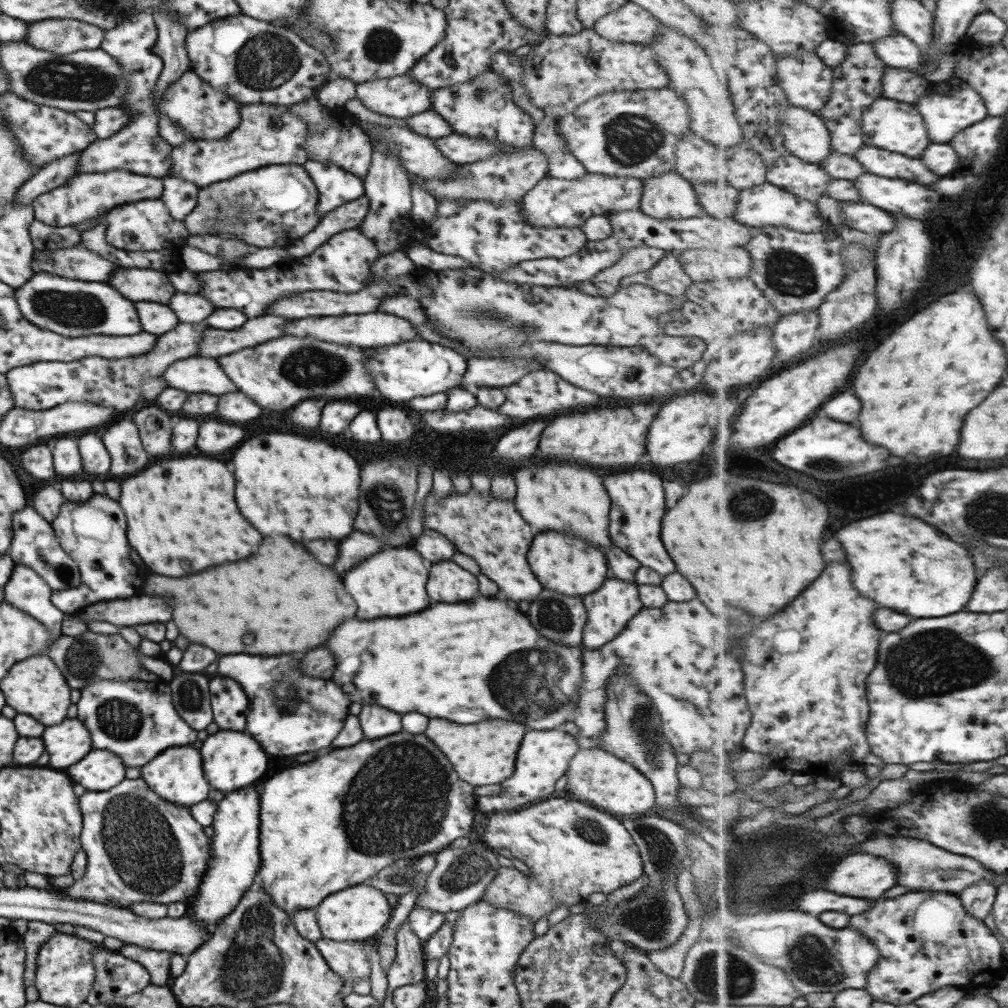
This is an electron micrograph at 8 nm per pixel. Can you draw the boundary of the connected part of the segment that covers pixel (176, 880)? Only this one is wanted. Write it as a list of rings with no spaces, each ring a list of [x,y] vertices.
[[[141,777],[135,779],[123,779],[123,782],[119,782],[116,786],[109,788],[109,790],[103,790],[101,792],[85,792],[78,797],[78,805],[80,813],[82,814],[82,829],[80,830],[80,843],[81,849],[86,854],[86,867],[83,873],[83,877],[78,879],[70,887],[50,887],[52,890],[56,890],[64,896],[69,898],[80,898],[81,900],[87,900],[89,902],[99,902],[101,904],[107,904],[115,907],[129,908],[132,904],[138,902],[155,902],[157,904],[167,905],[172,902],[183,901],[186,898],[195,896],[198,892],[199,883],[207,868],[207,861],[210,857],[210,838],[203,833],[203,827],[195,822],[195,819],[191,816],[190,810],[187,807],[169,802],[157,797],[157,794],[153,794],[149,788],[147,788]]]

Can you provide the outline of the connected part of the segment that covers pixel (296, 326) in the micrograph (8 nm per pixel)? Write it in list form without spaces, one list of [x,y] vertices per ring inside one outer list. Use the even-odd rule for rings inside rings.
[[[371,312],[371,314],[351,314],[351,316],[337,316],[337,318],[301,318],[301,320],[293,320],[293,322],[285,324],[283,334],[297,336],[297,338],[311,336],[315,340],[333,342],[333,344],[341,344],[341,346],[353,344],[359,348],[375,348],[375,346],[387,346],[387,344],[411,340],[411,338],[415,338],[415,328],[409,322],[405,322],[403,318]]]

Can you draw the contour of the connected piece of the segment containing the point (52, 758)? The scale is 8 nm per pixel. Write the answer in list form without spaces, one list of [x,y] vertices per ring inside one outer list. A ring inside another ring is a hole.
[[[65,718],[57,726],[47,726],[41,734],[51,768],[67,768],[81,760],[92,748],[89,732],[77,718]]]

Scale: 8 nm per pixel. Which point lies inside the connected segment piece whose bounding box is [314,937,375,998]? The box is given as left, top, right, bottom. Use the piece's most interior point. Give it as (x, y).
(348, 960)

